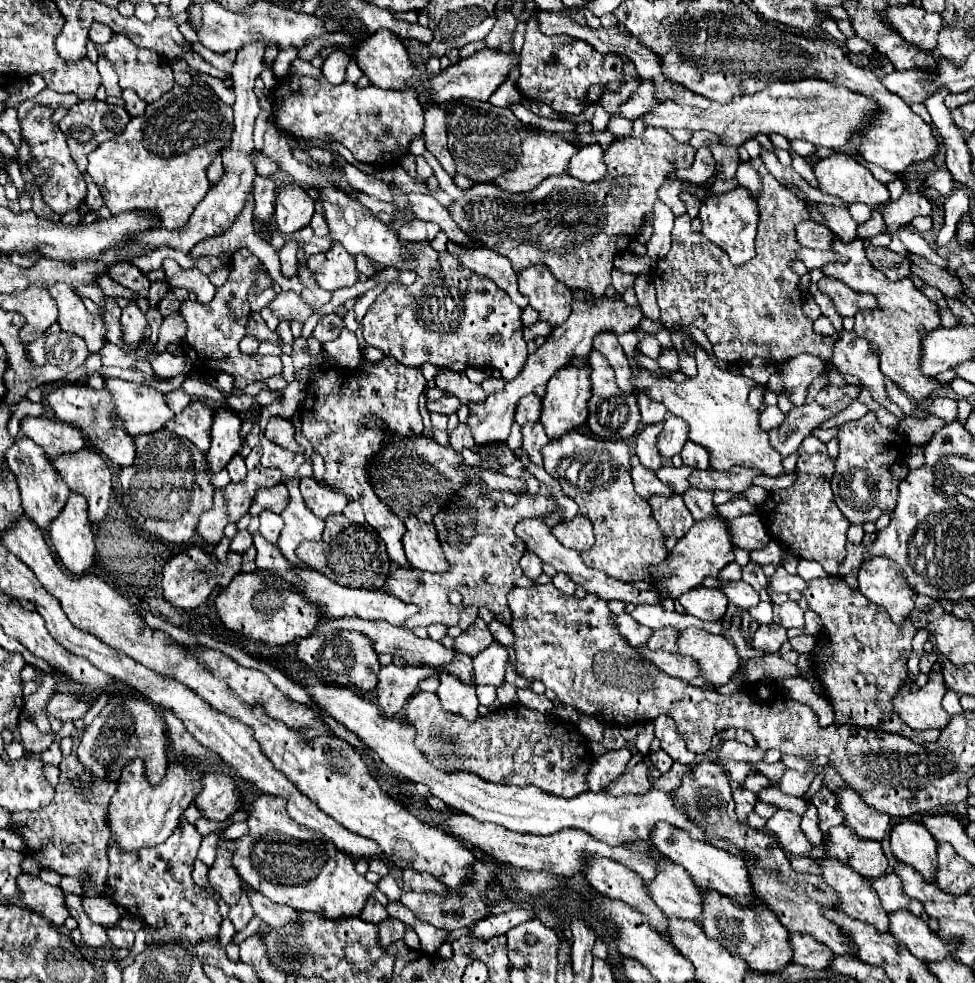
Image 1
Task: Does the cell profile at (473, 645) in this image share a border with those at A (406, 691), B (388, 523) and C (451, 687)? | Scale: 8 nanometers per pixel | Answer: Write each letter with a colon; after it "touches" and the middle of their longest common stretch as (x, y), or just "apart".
A: apart
B: apart
C: apart

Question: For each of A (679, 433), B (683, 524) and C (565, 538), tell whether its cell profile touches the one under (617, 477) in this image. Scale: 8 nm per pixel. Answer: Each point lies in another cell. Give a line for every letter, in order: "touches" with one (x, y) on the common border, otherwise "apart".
A: apart
B: touches (655, 520)
C: touches (593, 531)

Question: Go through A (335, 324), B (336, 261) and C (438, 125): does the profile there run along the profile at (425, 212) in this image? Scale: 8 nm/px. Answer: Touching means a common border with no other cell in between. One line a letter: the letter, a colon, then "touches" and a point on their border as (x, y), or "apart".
A: apart
B: apart
C: apart

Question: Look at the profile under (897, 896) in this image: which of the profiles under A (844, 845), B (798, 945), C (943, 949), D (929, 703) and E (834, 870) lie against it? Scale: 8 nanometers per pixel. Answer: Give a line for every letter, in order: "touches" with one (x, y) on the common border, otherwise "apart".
A: touches (879, 876)
B: apart
C: touches (906, 909)
D: apart
E: touches (878, 897)

